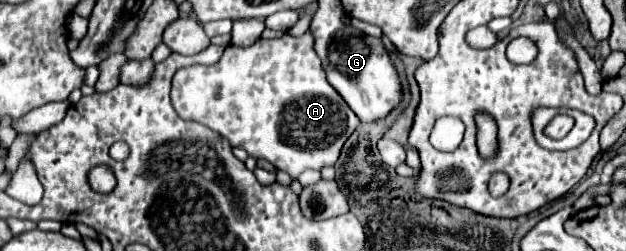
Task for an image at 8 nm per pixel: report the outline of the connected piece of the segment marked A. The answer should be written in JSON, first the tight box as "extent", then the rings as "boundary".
{"extent":[172,32,360,178],"boundary":[[[306,32],[304,36],[290,36],[290,34],[284,34],[280,38],[272,38],[272,40],[256,40],[252,46],[228,46],[222,54],[222,58],[214,64],[214,66],[188,66],[188,68],[180,68],[176,74],[174,74],[174,80],[172,80],[172,104],[174,104],[174,110],[178,112],[180,118],[184,120],[192,120],[192,122],[200,122],[208,128],[212,128],[214,132],[218,132],[220,136],[224,136],[232,148],[244,148],[248,152],[248,156],[252,158],[264,158],[268,160],[270,164],[274,164],[278,170],[282,172],[288,172],[292,178],[298,178],[304,170],[308,168],[314,168],[314,170],[322,170],[324,166],[334,166],[338,156],[340,156],[340,150],[344,146],[344,142],[350,138],[350,134],[358,128],[360,120],[356,118],[356,114],[348,108],[348,104],[342,100],[342,96],[330,86],[330,82],[326,80],[326,72],[324,72],[324,66],[314,50],[314,36],[312,32]]]}

